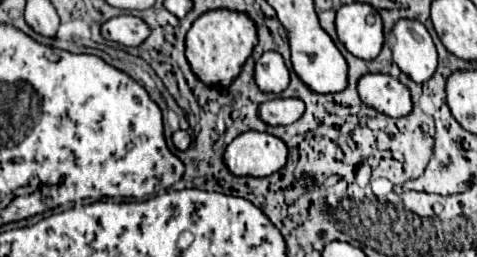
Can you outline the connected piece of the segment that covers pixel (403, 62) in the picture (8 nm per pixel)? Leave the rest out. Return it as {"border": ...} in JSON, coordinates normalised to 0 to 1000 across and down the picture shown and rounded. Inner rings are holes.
{"border":[[[836,78],[824,101],[824,233],[866,319],[895,319],[916,272],[916,195],[895,109],[874,78]]]}

